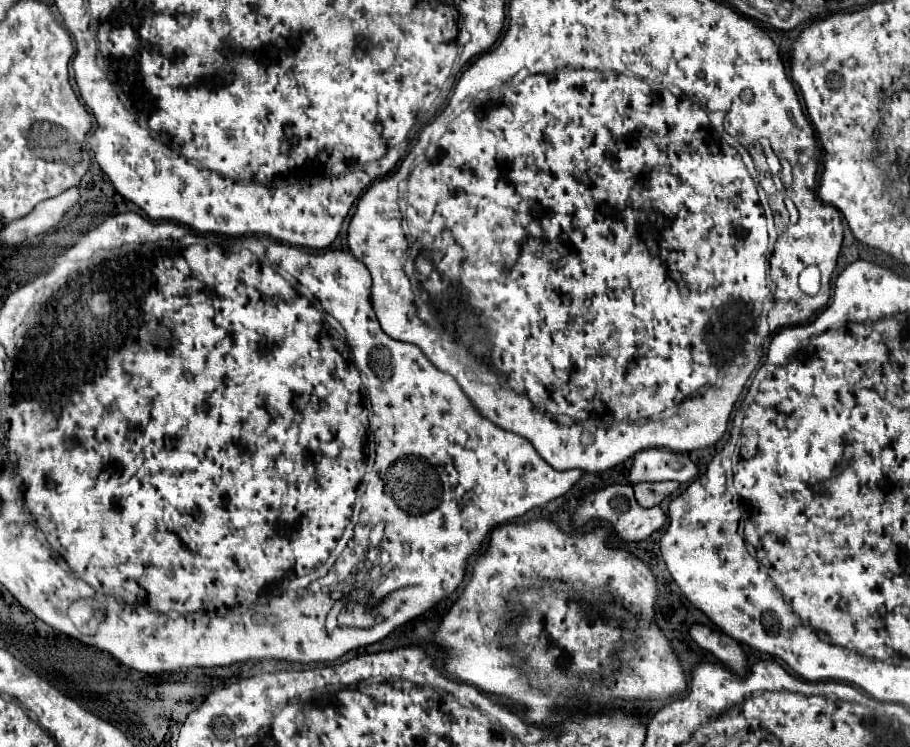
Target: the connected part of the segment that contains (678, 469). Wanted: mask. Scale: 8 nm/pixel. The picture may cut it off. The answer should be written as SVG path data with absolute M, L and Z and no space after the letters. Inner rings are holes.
M645 449L635 455L633 469L629 473L631 483L641 481L677 481L691 483L697 479L699 467L689 455L673 453L667 449Z

